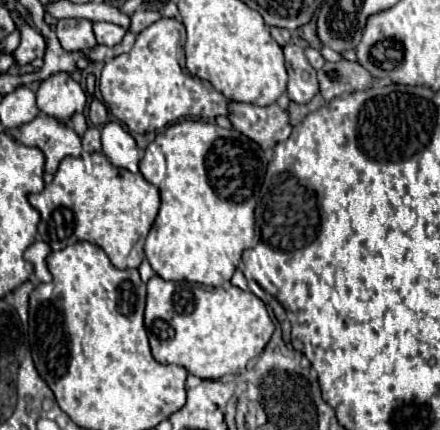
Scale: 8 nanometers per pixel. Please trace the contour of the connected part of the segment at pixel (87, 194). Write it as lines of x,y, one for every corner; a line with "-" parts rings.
92,153
82,157
66,157
62,159
54,181
44,187
44,191
30,195
30,205
38,209
40,213
40,225
38,225
38,239
50,245
52,251
62,251
68,245
74,245
78,241
90,241
98,247
102,247
118,269
136,269
144,259
144,241
150,233
150,227
158,215
160,209
160,195
158,189
148,183
140,173
130,173
126,169
116,169
106,155

